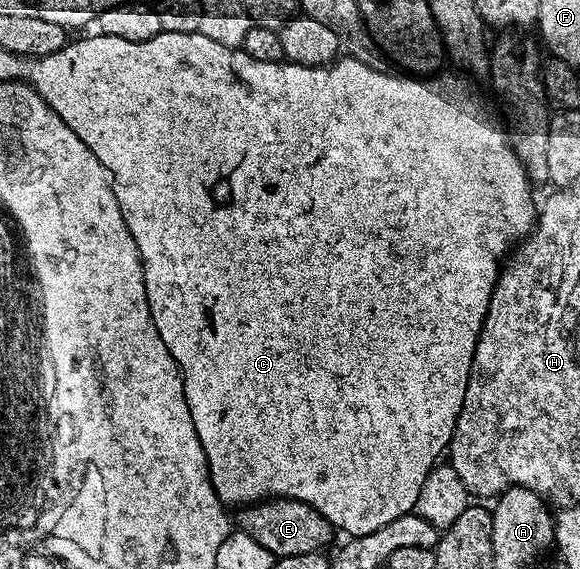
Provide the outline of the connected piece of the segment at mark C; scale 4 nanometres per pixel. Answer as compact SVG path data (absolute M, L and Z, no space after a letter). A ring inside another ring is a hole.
M163 32L153 36L153 40L140 42L121 40L121 36L100 34L82 37L76 42L75 39L68 41L66 46L62 46L49 56L32 61L28 65L31 67L28 68L26 77L30 85L39 91L45 104L49 104L49 108L53 108L53 112L57 112L57 116L61 116L61 120L65 120L65 124L69 124L69 128L73 128L73 132L81 136L81 144L85 144L85 148L89 148L89 152L93 152L97 160L101 160L103 167L111 174L111 187L117 196L121 216L125 216L125 224L141 256L145 292L149 296L149 312L153 312L153 324L157 324L157 332L161 332L161 336L167 339L169 352L173 360L177 360L183 373L183 395L189 404L189 416L193 420L193 428L197 428L201 448L205 450L207 471L219 501L228 507L243 508L248 504L269 498L301 500L317 508L317 512L321 512L321 516L325 516L325 520L329 520L336 531L344 530L347 536L377 532L377 528L385 528L385 524L412 513L416 509L418 496L421 494L426 478L430 476L431 471L451 445L455 421L463 411L469 368L487 315L491 293L494 292L495 282L499 279L501 263L508 257L513 244L526 239L537 221L537 198L535 202L534 196L531 195L533 183L527 177L521 160L517 160L513 152L508 131L500 123L499 127L487 115L482 100L474 98L470 88L465 83L459 82L455 74L440 73L439 82L424 80L419 76L398 78L395 74L386 74L385 71L379 70L378 65L370 66L350 56L340 56L325 66L299 66L295 62L286 60L282 62L253 60L253 56L240 53L236 47L217 44L217 40L209 40L209 36L201 33Z

